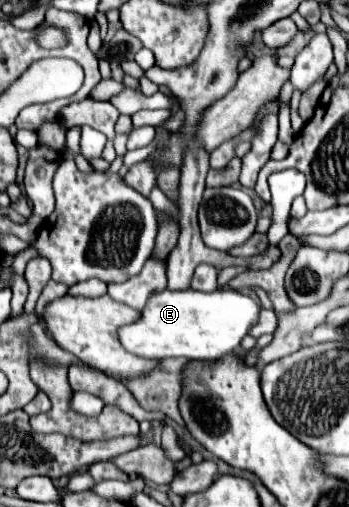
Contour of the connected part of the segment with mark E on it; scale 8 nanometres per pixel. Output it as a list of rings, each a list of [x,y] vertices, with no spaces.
[[[221,288],[215,292],[199,290],[163,290],[147,302],[141,318],[119,330],[119,340],[125,350],[143,358],[171,358],[183,356],[189,360],[219,360],[225,354],[237,352],[241,340],[259,322],[261,308],[257,302],[237,290]]]

